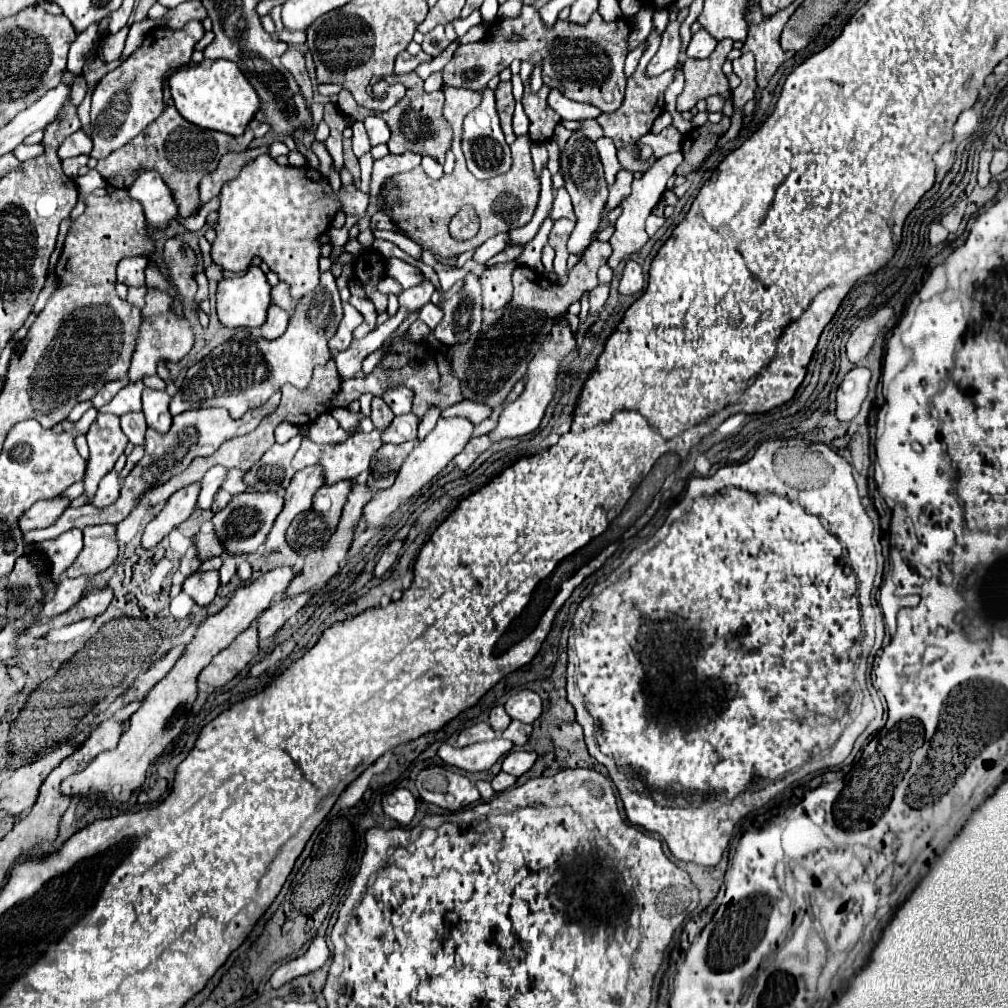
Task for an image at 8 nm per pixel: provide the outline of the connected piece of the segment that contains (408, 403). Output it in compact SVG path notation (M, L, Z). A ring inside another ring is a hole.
M401 383L395 389L387 391L383 395L383 399L389 403L389 407L393 409L395 415L403 415L403 413L411 413L411 409L413 409L413 395L415 395L413 389L409 391L409 387Z

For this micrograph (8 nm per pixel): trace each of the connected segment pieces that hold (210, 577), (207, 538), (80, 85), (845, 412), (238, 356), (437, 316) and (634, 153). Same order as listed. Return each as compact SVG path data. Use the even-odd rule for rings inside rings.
M195 571L183 583L183 591L191 595L191 599L197 605L209 605L217 593L217 587L219 587L217 571L205 571L205 573Z
M209 521L205 525L201 525L201 531L193 539L197 541L197 551L199 551L201 561L225 555L225 545L217 537L217 533L213 531L213 527L211 527Z
M81 75L75 80L74 85L72 87L71 103L73 103L73 105L78 107L81 101L84 99L86 92L87 92L87 83L83 75Z
M857 365L845 375L843 383L839 385L835 393L837 395L835 417L839 421L851 421L859 413L861 403L867 397L869 379L871 379L871 371L865 367L857 367Z
M325 271L321 273L321 283L317 291L313 295L305 295L297 303L287 331L277 341L265 341L263 337L253 339L249 331L239 329L235 339L219 345L205 359L205 377L203 359L191 365L179 393L171 401L171 415L179 415L181 411L197 407L225 407L233 419L239 419L249 409L263 405L285 383L291 383L297 389L305 389L311 381L313 367L325 365L331 359L327 343L335 335L341 317L343 309L339 289L331 271ZM315 303L319 305L319 319L309 319L309 311Z
M427 303L427 305L421 309L421 315L419 315L419 319L423 319L423 321L429 325L429 329L433 331L433 329L437 327L437 323L443 319L443 311L441 311L437 305L433 305L433 303Z
M633 143L633 145L625 145L623 149L619 149L619 161L621 161L621 165L625 167L625 169L629 169L631 172L638 171L639 173L645 173L657 159L651 155L647 161L641 157L641 153L639 153L639 147L637 147L637 143Z

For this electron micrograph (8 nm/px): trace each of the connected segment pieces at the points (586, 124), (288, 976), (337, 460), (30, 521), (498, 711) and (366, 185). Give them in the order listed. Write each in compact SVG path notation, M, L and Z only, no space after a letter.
M595 119L581 121L581 127L577 131L581 131L589 141L597 141L599 137L603 137L603 129L601 129L601 125Z
M317 937L311 947L297 959L291 959L287 963L283 963L273 975L271 975L271 987L273 989L279 989L281 985L289 983L291 979L299 977L299 975L307 975L319 967L323 967L323 963L327 961L329 957L329 949L327 949L327 943L323 937Z
M377 429L371 431L371 433L359 431L359 433L351 435L345 443L337 443L337 445L317 445L309 439L303 439L297 455L293 457L293 469L301 471L307 465L321 463L325 467L325 483L327 485L343 481L343 479L355 479L361 471L365 471L369 467L371 457L379 451L381 445L383 445L383 441L381 441L381 433L377 433Z
M63 495L37 501L29 511L25 511L25 517L21 517L21 521L19 521L21 531L27 533L31 529L43 529L43 527L53 525L63 515L63 511L69 507L69 503L71 501Z
M499 705L499 707L493 707L493 711L491 711L491 715L489 715L489 725L497 731L497 733L501 733L503 729L507 729L507 725L511 723L511 717L505 713L505 709Z
M370 151L359 159L359 165L361 171L360 190L366 194L368 194L370 190L370 178L371 178L373 163L374 163L374 159Z

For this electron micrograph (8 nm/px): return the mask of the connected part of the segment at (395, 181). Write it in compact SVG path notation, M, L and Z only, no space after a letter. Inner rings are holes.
M447 89L445 91L445 109L443 115L445 119L453 125L455 131L455 141L453 141L453 153L457 157L455 171L451 175L443 175L441 179L433 181L425 175L421 167L401 173L397 177L385 179L385 185L381 189L381 199L383 199L383 209L391 215L391 219L423 249L439 255L439 257L453 257L455 253L463 253L467 249L477 249L485 239L497 235L497 233L507 233L509 229L523 227L531 221L533 211L539 201L539 177L533 169L531 161L531 141L529 135L517 137L510 145L512 165L507 171L507 175L499 175L495 179L479 181L475 179L465 165L465 159L461 157L461 121L465 113L475 109L481 103L481 93L469 91L469 89ZM463 205L473 205L477 209L477 215L481 219L481 229L479 233L469 239L469 241L455 241L449 235L449 221L451 217L463 207Z

